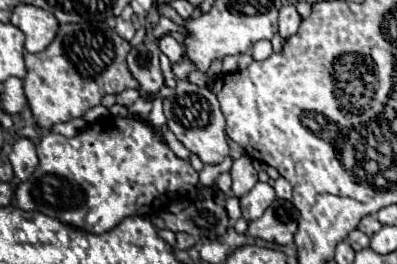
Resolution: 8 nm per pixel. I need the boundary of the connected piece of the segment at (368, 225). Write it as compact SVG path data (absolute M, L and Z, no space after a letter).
M371 214L371 216L365 216L365 218L359 222L359 230L365 232L365 234L369 234L369 236L375 234L379 228L381 228L381 222L379 222L373 214Z

